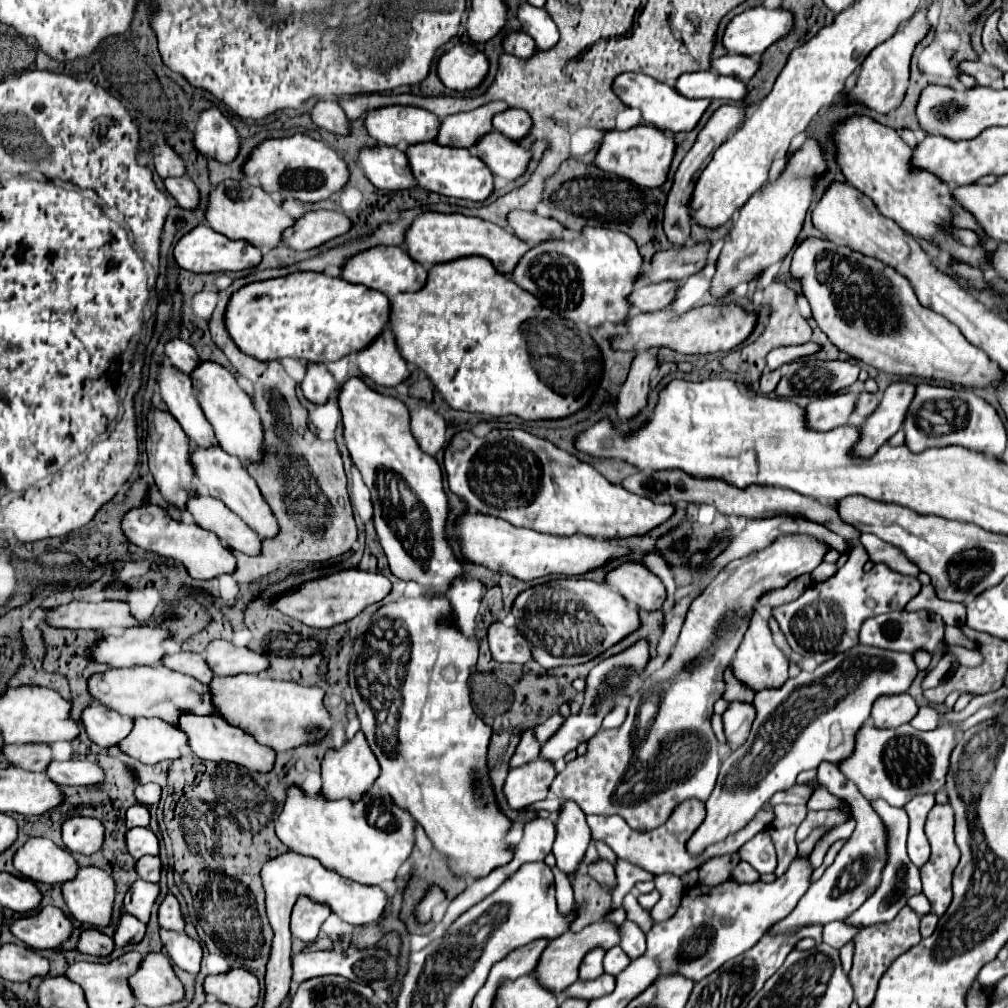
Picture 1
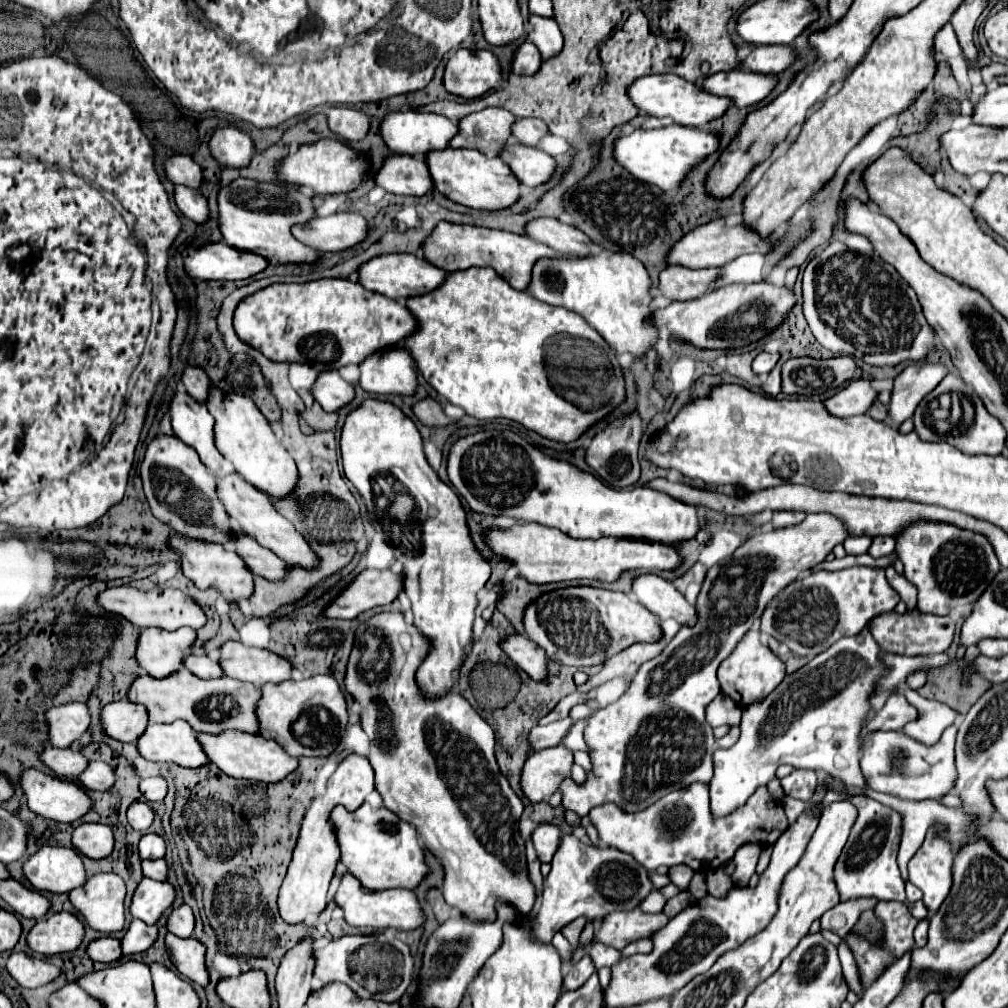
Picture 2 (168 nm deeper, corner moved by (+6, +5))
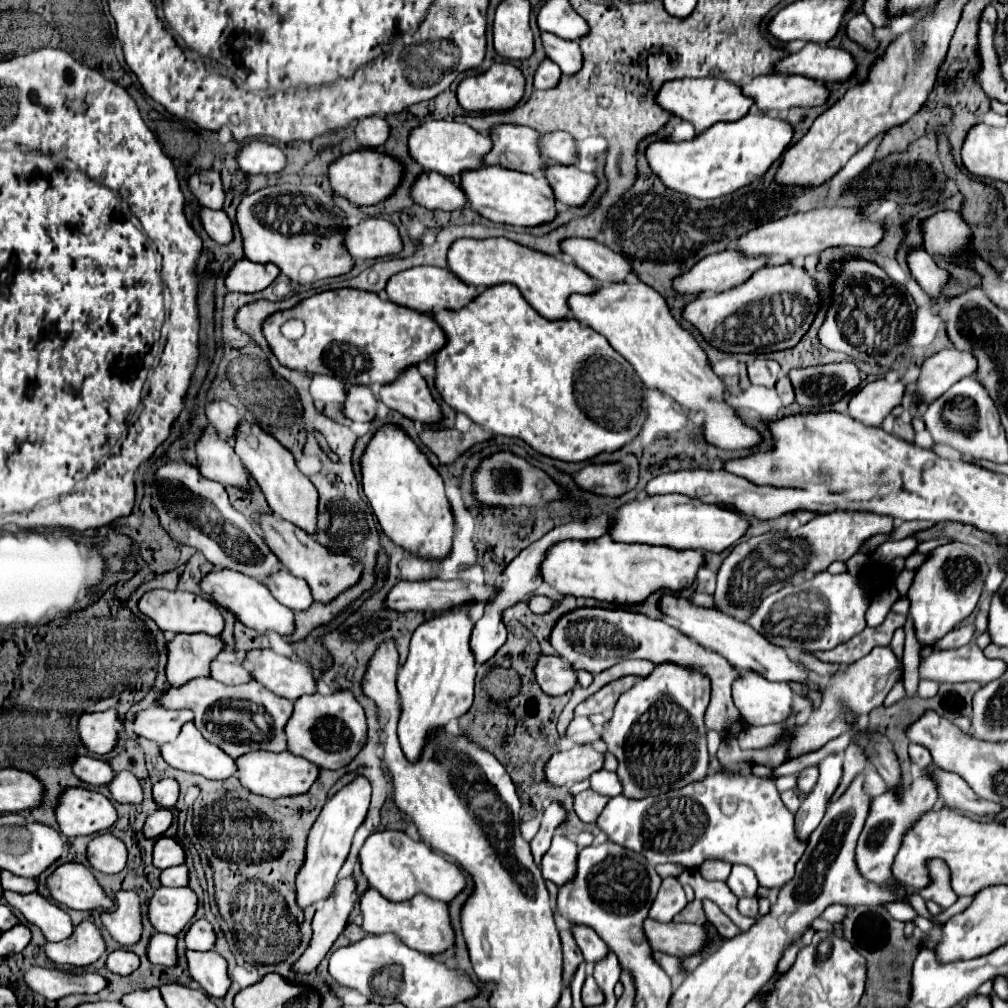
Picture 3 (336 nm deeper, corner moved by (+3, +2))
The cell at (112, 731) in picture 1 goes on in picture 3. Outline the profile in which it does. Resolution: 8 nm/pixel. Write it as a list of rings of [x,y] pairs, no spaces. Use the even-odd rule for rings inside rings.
[[[152,706],[136,716],[134,730],[138,736],[144,736],[156,744],[166,744],[176,740],[180,728],[192,720],[194,714],[190,710],[166,710],[160,706]]]

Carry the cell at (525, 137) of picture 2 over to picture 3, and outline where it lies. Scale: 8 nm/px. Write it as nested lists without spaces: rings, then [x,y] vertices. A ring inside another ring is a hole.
[[[552,132],[552,136],[542,136],[544,142],[544,154],[556,162],[556,164],[564,164],[564,166],[572,166],[576,164],[576,142],[568,132]]]

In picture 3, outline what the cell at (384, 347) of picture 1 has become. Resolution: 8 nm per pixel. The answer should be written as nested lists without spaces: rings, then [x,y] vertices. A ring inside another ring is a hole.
[[[408,368],[400,380],[392,384],[384,384],[380,388],[378,398],[390,408],[400,412],[402,416],[422,422],[426,426],[434,426],[442,422],[440,406],[434,402],[426,380],[420,376],[416,368]]]

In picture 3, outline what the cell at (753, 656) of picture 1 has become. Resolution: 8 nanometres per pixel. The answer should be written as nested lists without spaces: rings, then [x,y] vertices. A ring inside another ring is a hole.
[[[742,672],[742,678],[732,686],[732,696],[750,726],[778,724],[798,714],[788,684],[772,684],[754,672]]]

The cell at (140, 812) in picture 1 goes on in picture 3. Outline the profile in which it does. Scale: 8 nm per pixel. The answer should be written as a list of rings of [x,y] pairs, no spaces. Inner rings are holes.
[[[158,808],[154,814],[148,816],[148,820],[144,824],[144,836],[146,838],[158,838],[170,828],[170,824],[172,824],[172,812]]]

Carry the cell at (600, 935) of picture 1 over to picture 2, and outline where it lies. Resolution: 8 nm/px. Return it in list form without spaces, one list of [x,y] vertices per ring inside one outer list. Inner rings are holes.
[[[631,909],[631,911],[613,911],[601,919],[597,925],[593,939],[589,941],[587,947],[577,945],[571,955],[571,965],[577,963],[583,955],[589,953],[589,947],[595,943],[603,943],[615,949],[623,949],[629,941],[641,939],[641,937],[651,937],[657,929],[665,927],[669,917],[665,913],[641,913],[641,909]]]

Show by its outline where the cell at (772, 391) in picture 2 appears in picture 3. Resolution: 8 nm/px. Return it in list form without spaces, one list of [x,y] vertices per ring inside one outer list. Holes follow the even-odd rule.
[[[784,374],[782,378],[778,380],[776,392],[778,392],[778,396],[780,396],[780,400],[782,400],[784,406],[790,406],[790,404],[795,401],[794,389],[792,384],[790,384],[790,378],[788,378],[787,374]]]

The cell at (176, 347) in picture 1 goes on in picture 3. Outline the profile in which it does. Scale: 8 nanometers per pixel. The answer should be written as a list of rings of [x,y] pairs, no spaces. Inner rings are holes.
[[[210,402],[206,408],[208,420],[214,424],[218,434],[222,434],[228,442],[234,442],[238,436],[238,428],[242,424],[242,416],[228,402]]]

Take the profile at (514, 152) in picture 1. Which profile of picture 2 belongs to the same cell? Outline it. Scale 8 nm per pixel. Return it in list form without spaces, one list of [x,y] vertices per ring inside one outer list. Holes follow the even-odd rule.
[[[507,143],[499,155],[509,165],[519,183],[529,189],[545,183],[555,169],[555,161],[551,155],[521,143]]]

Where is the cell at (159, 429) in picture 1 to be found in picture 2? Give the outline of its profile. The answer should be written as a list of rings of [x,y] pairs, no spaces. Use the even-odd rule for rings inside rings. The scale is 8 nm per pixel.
[[[155,435],[149,441],[145,459],[141,463],[141,479],[149,507],[157,519],[167,523],[177,533],[229,545],[225,529],[233,529],[233,525],[229,523],[229,517],[215,495],[215,477],[207,471],[197,453],[179,437]]]

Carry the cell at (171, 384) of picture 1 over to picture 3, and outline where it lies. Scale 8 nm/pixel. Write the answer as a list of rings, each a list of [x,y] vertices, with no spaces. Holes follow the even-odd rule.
[[[204,432],[202,438],[196,442],[194,450],[202,460],[198,466],[202,476],[224,486],[234,486],[246,494],[252,492],[250,472],[244,468],[234,448],[226,440],[220,440],[218,434]]]

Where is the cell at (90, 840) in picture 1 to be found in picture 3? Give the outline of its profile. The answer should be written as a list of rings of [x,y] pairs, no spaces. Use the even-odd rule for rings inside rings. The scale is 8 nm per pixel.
[[[96,834],[88,844],[88,862],[94,870],[104,874],[118,874],[124,870],[128,850],[114,834]]]

